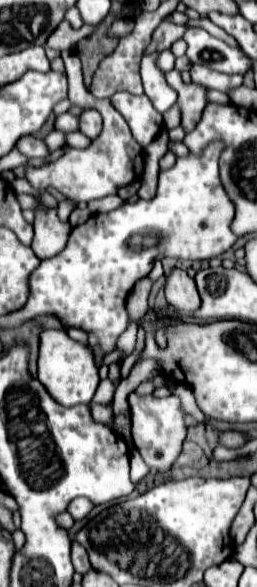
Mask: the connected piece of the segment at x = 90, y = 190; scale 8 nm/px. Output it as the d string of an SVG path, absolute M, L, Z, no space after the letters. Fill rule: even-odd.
M63 50L61 58L63 58L65 70L67 70L69 101L72 106L91 105L91 108L99 110L103 116L103 132L99 134L97 142L93 140L91 146L85 150L75 150L75 148L67 146L65 156L61 156L59 160L39 166L39 168L27 168L27 180L31 182L33 188L45 190L51 186L51 188L59 190L65 198L77 200L77 202L89 202L89 200L105 198L109 194L117 194L119 188L131 184L133 180L137 180L141 176L145 166L143 150L133 138L125 118L111 106L109 100L89 98L91 94L85 88L83 76L81 76L81 62L75 56L75 52ZM117 134L123 134L123 138L117 138Z

